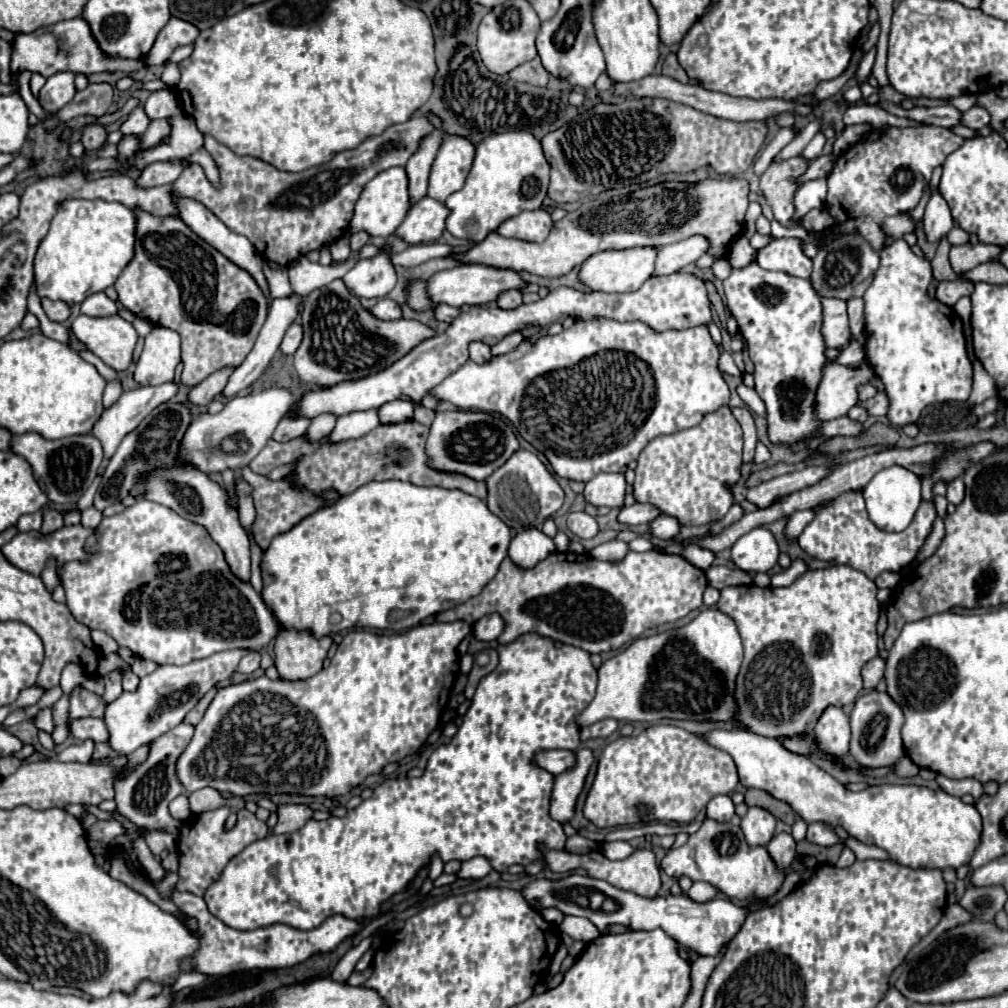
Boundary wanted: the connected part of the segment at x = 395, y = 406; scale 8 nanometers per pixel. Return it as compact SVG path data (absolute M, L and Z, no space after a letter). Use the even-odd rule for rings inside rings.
M390 401L380 407L380 423L402 423L414 415L410 401Z

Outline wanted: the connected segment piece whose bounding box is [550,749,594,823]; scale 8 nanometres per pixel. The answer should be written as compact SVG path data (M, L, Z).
M578 749L574 767L570 767L564 773L554 777L552 803L550 803L550 817L552 819L564 823L574 815L574 805L576 805L576 799L582 791L582 785L584 785L584 779L588 775L592 761L594 761L594 757L592 757L590 749Z

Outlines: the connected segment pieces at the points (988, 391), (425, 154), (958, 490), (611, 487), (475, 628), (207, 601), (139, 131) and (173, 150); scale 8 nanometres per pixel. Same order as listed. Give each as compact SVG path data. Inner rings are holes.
M976 361L974 363L974 389L970 395L970 403L982 403L982 401L996 397L996 395L998 395L998 389L996 389L994 379L986 373L982 363Z
M426 115L432 123L434 123L434 133L430 133L426 139L422 139L420 149L410 157L408 165L406 165L406 173L408 173L408 193L410 193L410 205L418 203L422 197L426 197L428 191L428 175L430 175L430 167L432 161L436 157L436 151L442 143L444 131L442 131L442 121Z
M958 477L954 481L948 483L948 493L946 493L946 499L954 505L958 505L962 499L964 499L964 481Z
M598 473L594 479L590 479L584 487L584 499L586 503L594 507L622 507L624 503L624 489L626 481L622 473Z
M492 613L492 615L486 615L482 619L478 619L474 625L472 625L472 635L480 641L494 641L504 629L504 621L500 615Z
M138 499L136 505L128 507L124 513L104 517L102 523L96 527L96 531L102 533L98 543L96 543L96 537L90 537L86 543L86 551L92 553L90 561L88 563L66 563L66 567L62 567L60 579L62 579L62 585L66 589L66 603L68 603L70 613L74 615L74 619L90 629L100 629L100 631L108 633L118 643L118 647L128 647L140 659L148 659L148 661L154 661L158 665L186 665L190 661L204 659L204 657L210 657L218 651L228 651L228 649L262 651L276 637L278 625L276 625L276 619L272 617L270 609L264 605L264 601L260 599L260 595L254 591L254 587L248 581L238 579L230 571L222 549L212 541L212 537L208 535L208 531L204 527L198 527L196 523L182 519L180 515L174 515L174 511L170 511L168 507L162 507L158 503L150 503L146 499Z
M138 107L128 115L128 121L120 127L120 131L124 135L144 135L148 125L150 125L150 117L144 113L144 109Z
M174 115L168 119L170 135L168 143L162 143L155 148L141 151L134 159L129 170L142 170L150 163L166 161L166 159L182 159L192 155L196 149L202 147L204 137L196 129L194 119L188 115Z

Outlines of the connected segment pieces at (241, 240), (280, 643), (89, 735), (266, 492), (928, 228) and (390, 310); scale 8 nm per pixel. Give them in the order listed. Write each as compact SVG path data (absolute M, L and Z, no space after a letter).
M174 197L174 205L176 205L176 209L178 209L180 219L182 219L200 239L204 239L204 241L210 243L214 249L218 249L222 255L226 255L232 263L238 263L238 267L250 271L250 275L254 275L256 283L258 283L258 285L266 291L266 295L268 295L268 283L266 283L264 273L262 273L262 267L260 267L262 257L258 255L258 251L254 251L254 245L252 245L244 235L238 235L238 233L230 231L230 229L228 229L206 205L202 205L200 201L194 201L194 199L190 199L190 197Z
M280 631L276 639L276 669L284 681L304 681L314 677L328 655L332 637L314 639L310 633Z
M70 719L70 735L76 739L92 739L92 741L102 741L106 743L106 725L102 719Z
M242 467L240 475L244 477L244 481L248 481L254 487L254 505L256 505L256 511L258 511L258 519L252 525L252 531L254 531L254 537L256 537L256 541L258 541L258 545L262 549L266 549L270 545L270 539L274 535L280 535L280 533L288 531L290 527L294 527L298 521L302 521L304 517L308 517L310 513L314 513L322 505L330 505L330 503L334 503L338 499L338 495L334 491L306 493L306 491L294 489L286 479L270 481L270 479L250 471L250 467Z
M938 191L930 197L930 201L926 205L926 211L922 217L922 227L924 227L926 241L932 241L932 243L944 239L954 227L954 219L950 215L948 203L942 199L942 195Z
M388 297L380 299L380 301L378 301L374 307L370 307L368 311L370 311L374 317L382 319L382 321L390 321L390 319L400 319L400 317L402 317L400 305L394 303L394 301L388 299Z

